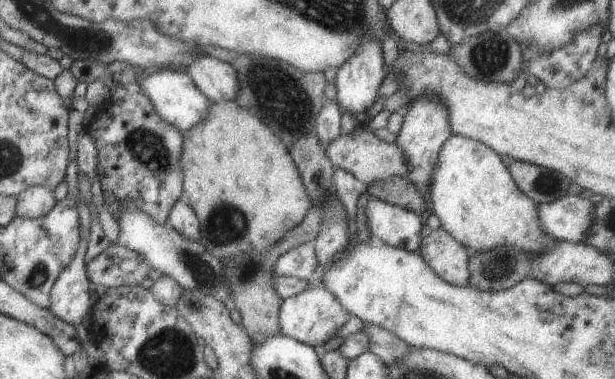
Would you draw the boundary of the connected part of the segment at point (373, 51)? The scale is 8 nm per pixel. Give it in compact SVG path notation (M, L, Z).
M362 36L356 52L346 60L340 68L337 68L335 77L336 98L335 103L340 108L341 114L352 115L358 118L359 122L364 122L366 109L374 104L378 88L384 80L386 74L384 61L382 61L382 51L380 44L372 36Z

